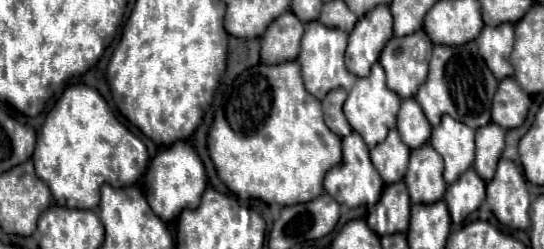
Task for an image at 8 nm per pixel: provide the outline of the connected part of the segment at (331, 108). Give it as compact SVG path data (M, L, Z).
M336 88L332 92L326 94L326 98L322 100L322 110L324 110L324 120L326 120L326 126L338 134L340 138L352 134L352 128L346 120L346 116L342 114L342 104L346 100L346 90L344 88Z

